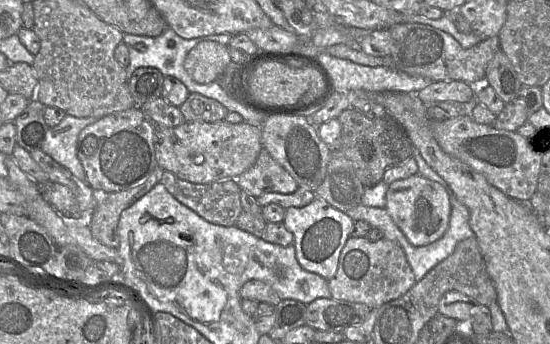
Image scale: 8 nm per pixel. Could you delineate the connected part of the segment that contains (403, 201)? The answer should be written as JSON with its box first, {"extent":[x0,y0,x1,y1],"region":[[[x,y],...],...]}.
{"extent":[385,174,451,246],"region":[[[414,174],[389,185],[385,209],[411,244],[425,246],[440,239],[448,230],[451,193],[446,185]]]}

